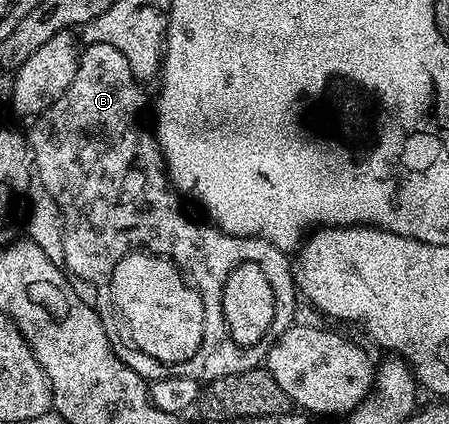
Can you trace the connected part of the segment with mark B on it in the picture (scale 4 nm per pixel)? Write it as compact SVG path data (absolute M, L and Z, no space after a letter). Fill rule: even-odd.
M90 42L87 43L81 49L80 52L80 63L78 64L78 72L74 72L74 80L70 80L70 88L66 88L66 92L62 92L62 96L57 98L55 102L49 105L48 109L44 111L43 114L39 115L31 123L32 126L32 138L30 134L30 154L33 159L35 159L36 168L36 178L37 181L41 182L41 186L47 193L50 193L54 205L60 210L60 217L63 221L63 238L64 238L64 258L63 265L66 267L67 273L69 275L81 278L84 282L89 282L92 286L97 286L98 289L103 290L100 294L102 301L106 302L107 306L99 307L99 314L101 320L105 323L111 323L111 318L114 318L114 310L111 305L113 301L112 293L109 290L109 286L112 283L112 273L115 270L115 266L122 260L122 258L129 251L133 249L137 244L135 242L148 242L156 233L164 234L164 242L168 246L172 246L172 253L170 253L170 258L172 262L179 267L181 271L193 274L196 278L216 278L220 274L220 269L224 266L224 258L233 258L232 262L239 264L242 262L256 262L261 266L262 272L267 276L270 284L272 285L273 292L276 299L276 313L275 313L275 323L274 330L276 334L281 334L286 332L292 327L292 325L297 321L296 318L296 298L298 302L298 287L296 285L296 280L294 277L294 266L290 261L289 255L285 251L278 249L274 244L270 244L265 238L259 236L241 236L238 234L225 234L223 230L218 229L218 227L209 224L207 221L195 222L192 218L187 218L186 215L180 211L181 199L178 197L177 191L173 189L170 185L170 179L166 173L165 167L162 165L162 155L160 153L160 147L156 145L156 139L151 133L148 134L146 131L140 127L140 122L136 117L140 114L140 109L144 106L144 94L140 91L141 83L138 81L135 74L132 73L130 64L126 60L126 56L122 56L122 52L118 52L118 48L114 48L110 44L102 44L101 42ZM80 162L96 162L96 186L87 186L83 182L84 174L79 170Z

